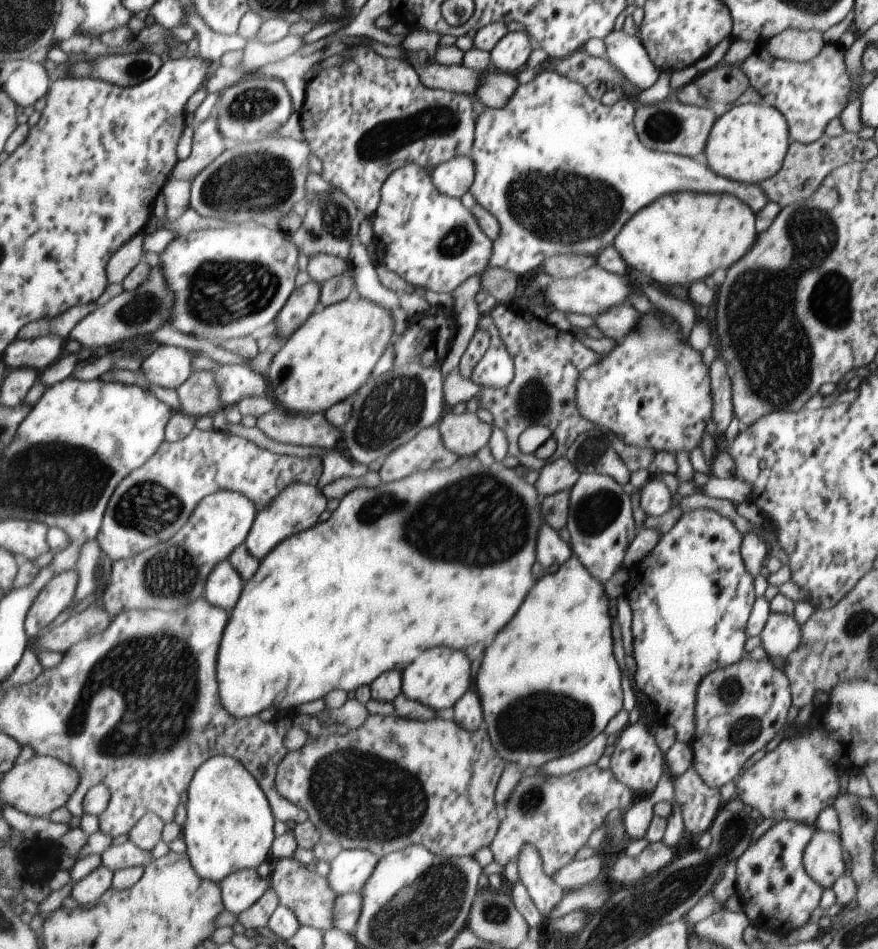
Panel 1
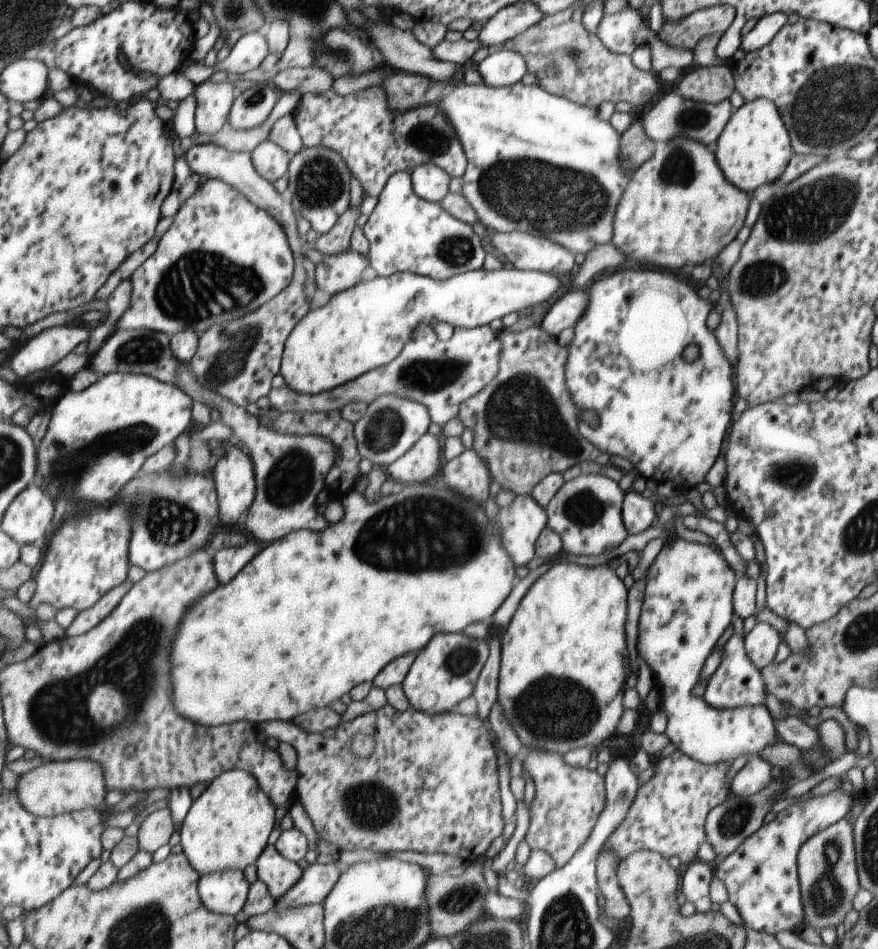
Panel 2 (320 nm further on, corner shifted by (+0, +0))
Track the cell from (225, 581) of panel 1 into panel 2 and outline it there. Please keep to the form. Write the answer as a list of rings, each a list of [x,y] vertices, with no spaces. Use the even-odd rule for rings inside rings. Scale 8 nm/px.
[[[249,541],[244,547],[229,547],[213,553],[214,567],[221,583],[227,584],[257,556],[257,544]]]

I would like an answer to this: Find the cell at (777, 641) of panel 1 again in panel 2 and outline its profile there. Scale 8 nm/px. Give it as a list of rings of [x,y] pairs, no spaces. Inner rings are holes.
[[[756,621],[743,637],[745,652],[759,671],[772,662],[776,648],[781,642],[777,630],[770,624]]]

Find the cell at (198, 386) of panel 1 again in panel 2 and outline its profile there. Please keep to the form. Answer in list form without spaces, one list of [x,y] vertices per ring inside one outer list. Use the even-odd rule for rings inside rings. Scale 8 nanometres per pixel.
[[[299,257],[296,259],[296,269],[291,284],[274,299],[271,299],[271,302],[266,302],[263,308],[259,308],[241,320],[232,320],[231,324],[216,324],[202,333],[197,354],[193,360],[190,360],[192,372],[201,381],[201,384],[243,408],[257,402],[261,396],[268,396],[273,390],[273,386],[271,386],[273,378],[282,370],[282,356],[285,352],[286,340],[311,310],[311,299],[309,300],[305,294],[307,278],[309,278],[307,268]]]

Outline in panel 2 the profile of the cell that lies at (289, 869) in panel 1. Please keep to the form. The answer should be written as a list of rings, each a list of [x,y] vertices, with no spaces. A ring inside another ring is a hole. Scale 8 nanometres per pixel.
[[[271,844],[255,864],[257,878],[268,884],[275,900],[282,898],[302,878],[304,870],[297,862],[284,857],[276,845]]]

